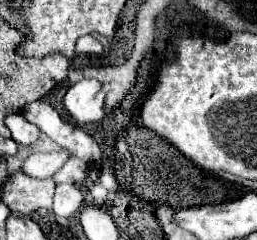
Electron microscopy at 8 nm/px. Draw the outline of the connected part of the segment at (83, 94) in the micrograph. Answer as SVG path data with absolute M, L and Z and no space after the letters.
M79 80L65 94L65 108L77 122L99 122L103 118L101 84L97 80Z

